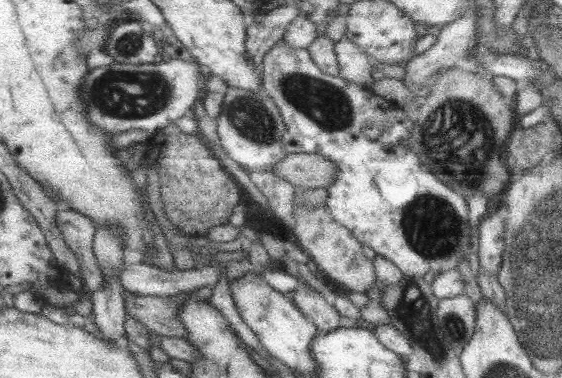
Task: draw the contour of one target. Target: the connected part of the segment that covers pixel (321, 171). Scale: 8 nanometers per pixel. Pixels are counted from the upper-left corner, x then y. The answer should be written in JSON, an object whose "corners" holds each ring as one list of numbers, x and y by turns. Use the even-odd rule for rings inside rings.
{"corners":[[289,154,273,169,275,175,289,181,297,190,329,188,337,170,331,160,320,154]]}

